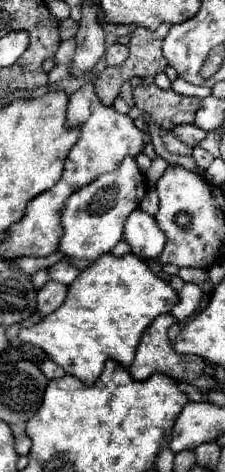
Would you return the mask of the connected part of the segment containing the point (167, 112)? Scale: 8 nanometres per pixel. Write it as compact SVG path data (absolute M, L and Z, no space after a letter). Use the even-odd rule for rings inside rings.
M141 84L133 88L133 100L137 108L141 108L167 132L179 124L193 124L199 108L199 98L179 96L173 90L161 90L155 84Z

